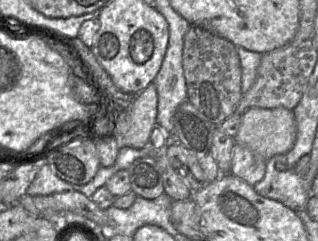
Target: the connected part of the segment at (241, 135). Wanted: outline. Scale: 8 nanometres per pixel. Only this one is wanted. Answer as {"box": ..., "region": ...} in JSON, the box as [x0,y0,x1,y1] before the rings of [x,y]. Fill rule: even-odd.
{"box":[234,108,296,161],"region":[[[249,108],[241,117],[234,137],[241,144],[266,161],[285,154],[296,140],[296,121],[292,110]]]}

